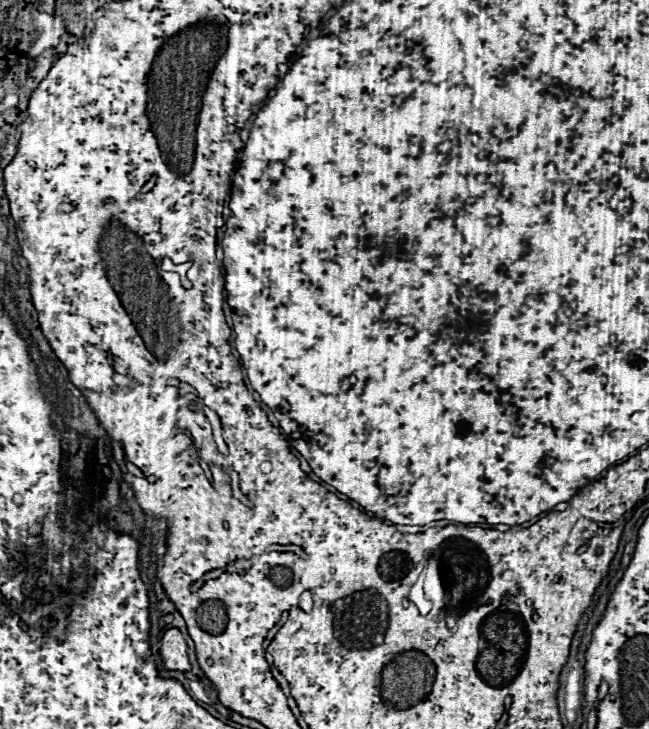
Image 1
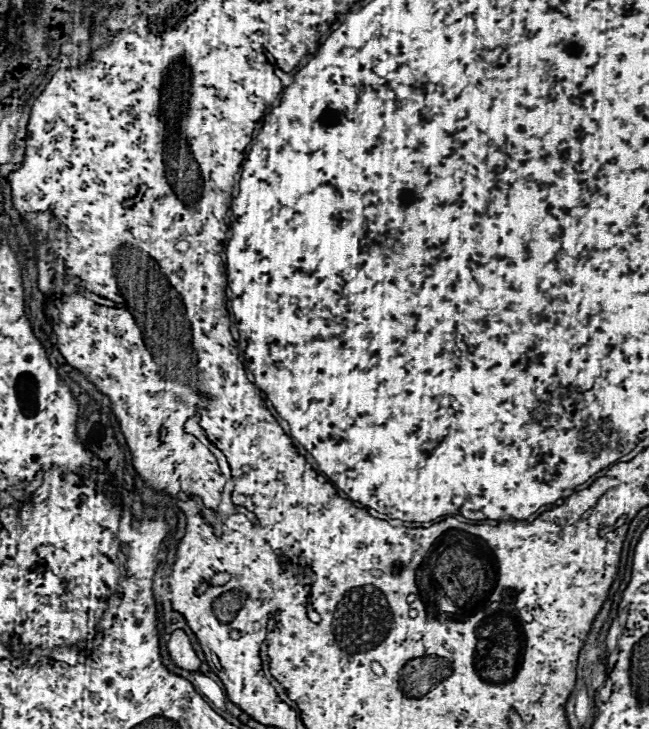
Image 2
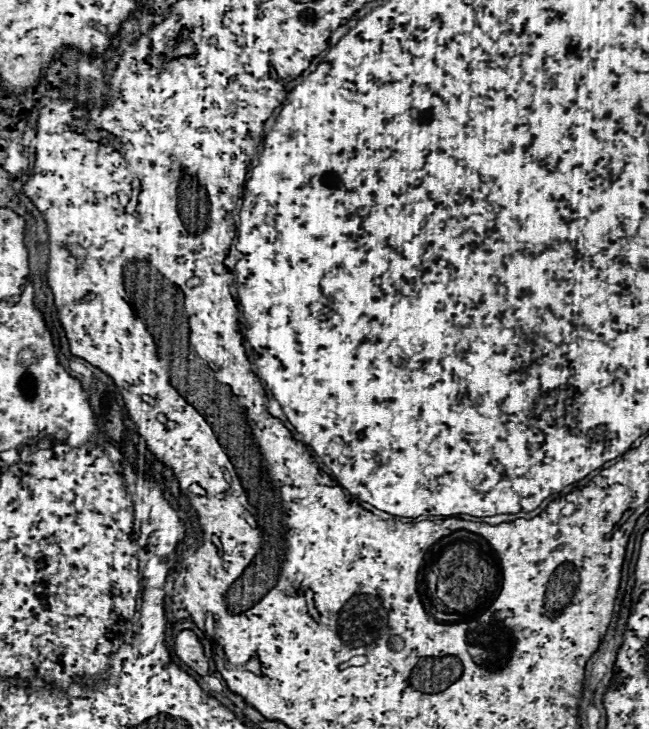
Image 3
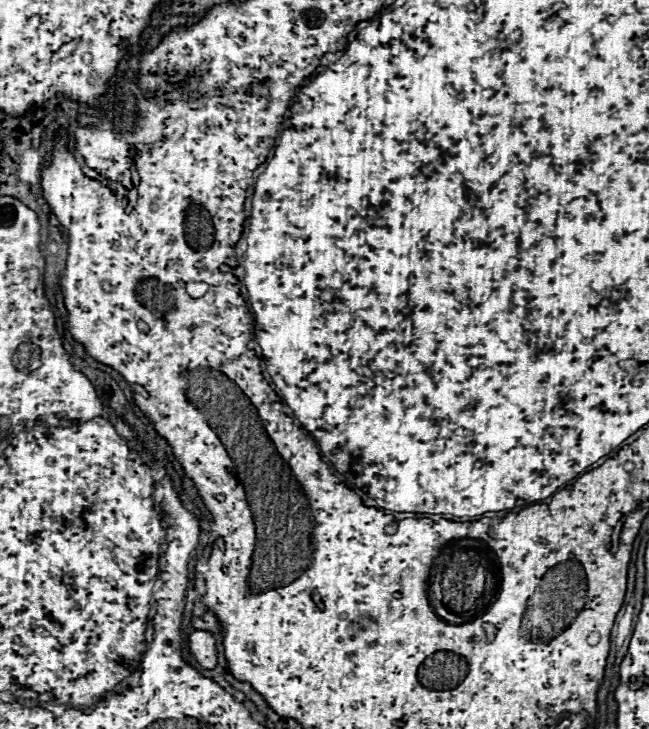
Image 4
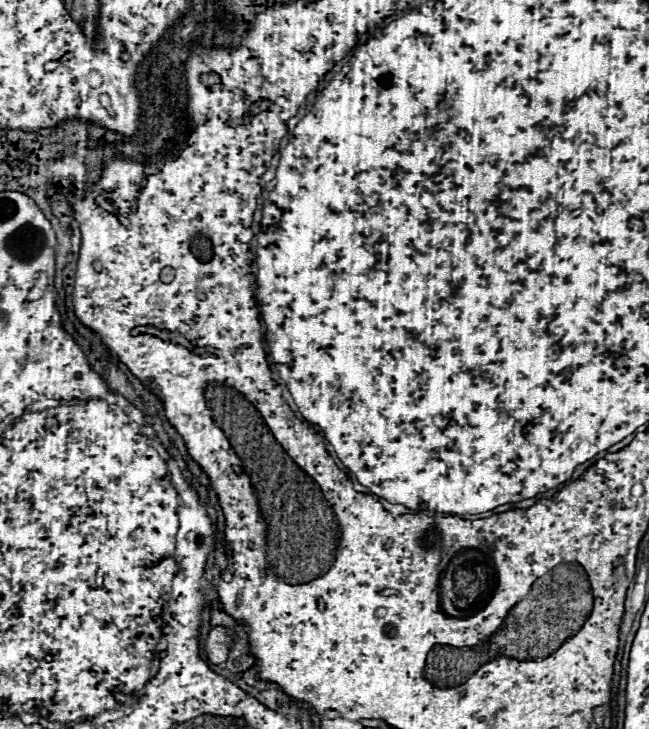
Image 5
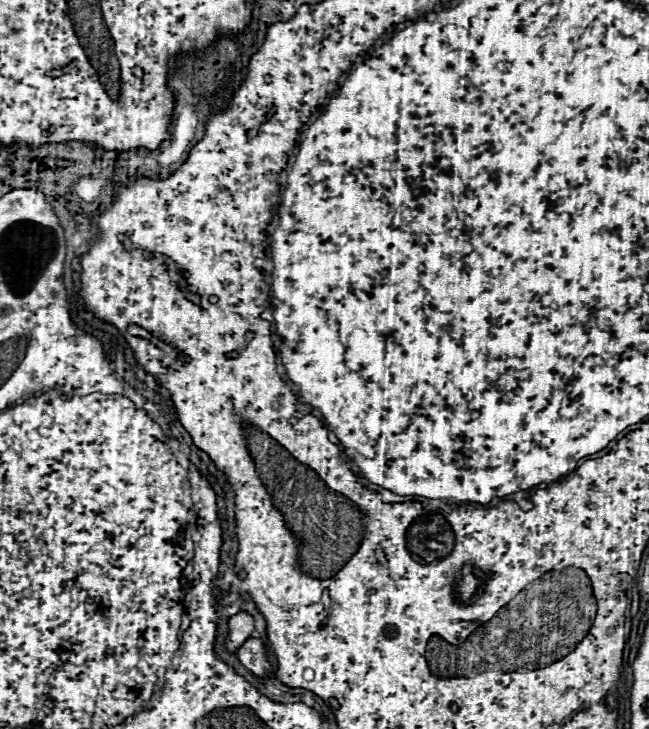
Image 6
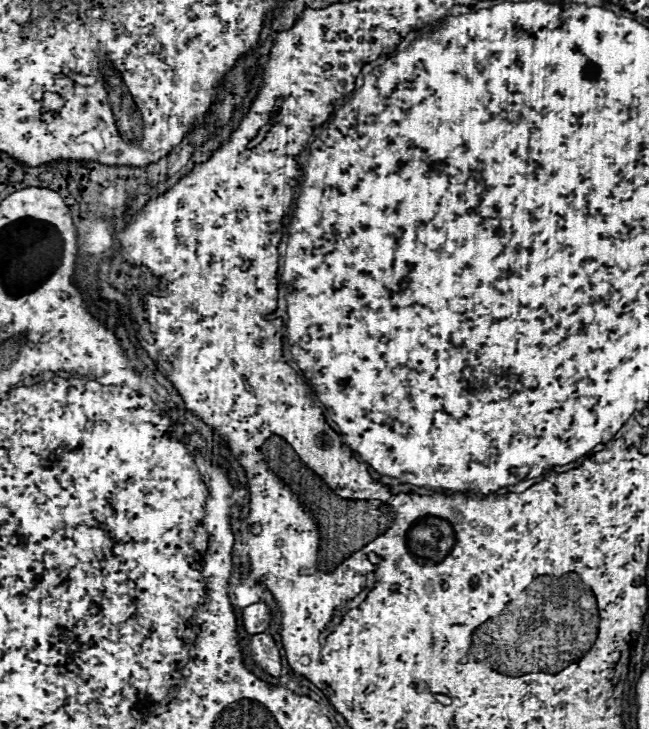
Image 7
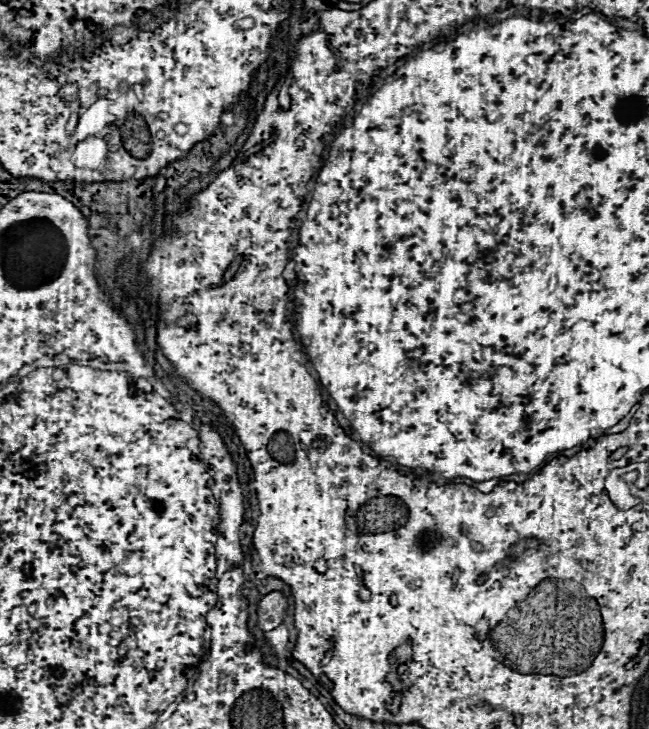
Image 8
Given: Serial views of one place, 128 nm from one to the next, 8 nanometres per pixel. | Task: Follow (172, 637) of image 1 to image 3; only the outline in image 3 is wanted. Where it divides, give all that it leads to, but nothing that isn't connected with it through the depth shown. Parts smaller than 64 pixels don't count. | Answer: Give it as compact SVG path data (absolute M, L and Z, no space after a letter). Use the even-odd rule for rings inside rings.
M182 630L176 636L176 656L200 676L208 674L208 658L204 654L204 646L192 630Z

